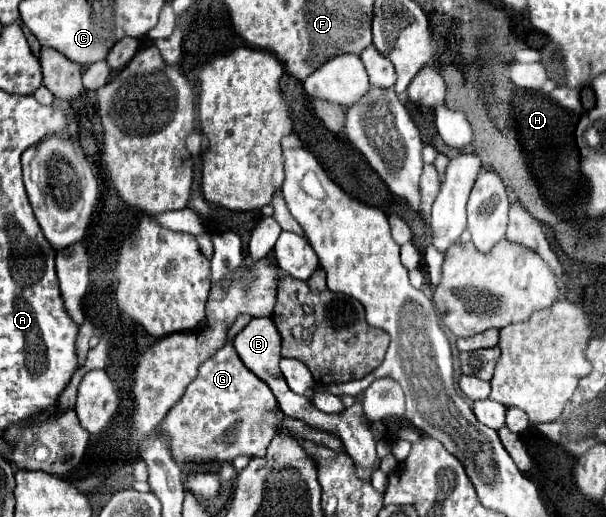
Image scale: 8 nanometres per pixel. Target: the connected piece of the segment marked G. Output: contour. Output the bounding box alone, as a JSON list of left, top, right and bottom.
[160,340,284,466]

